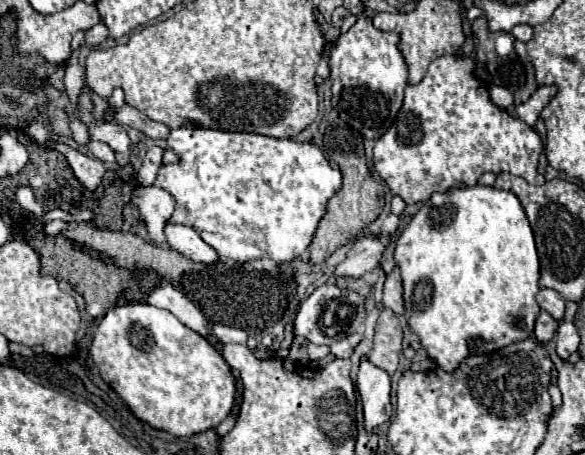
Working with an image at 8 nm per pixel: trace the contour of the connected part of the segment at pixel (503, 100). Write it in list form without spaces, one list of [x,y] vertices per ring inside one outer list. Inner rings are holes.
[[[491,85],[491,87],[489,87],[489,97],[491,97],[491,101],[493,101],[497,107],[503,107],[503,109],[513,103],[511,91],[507,91],[507,89],[501,87],[501,85]]]

